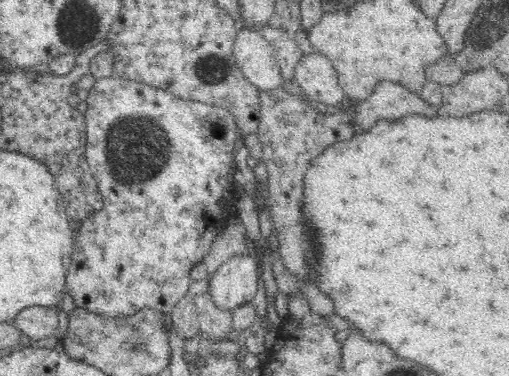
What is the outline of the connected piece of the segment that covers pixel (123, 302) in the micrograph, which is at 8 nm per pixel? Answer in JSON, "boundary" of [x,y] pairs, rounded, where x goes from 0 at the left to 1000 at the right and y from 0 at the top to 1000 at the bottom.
{"boundary":[[[230,199],[189,210],[173,242],[169,271],[171,290],[165,301],[169,402],[165,412],[171,439],[181,449],[181,468],[189,473],[202,529],[202,556],[163,585],[157,606],[145,617],[139,702],[128,737],[132,774],[143,790],[149,814],[198,840],[246,843],[265,835],[281,816],[293,816],[322,835],[334,832],[346,806],[369,779],[369,758],[377,758],[381,705],[389,705],[389,697],[401,694],[401,684],[409,684],[424,630],[448,598],[450,582],[464,561],[460,545],[448,545],[448,513],[456,513],[456,503],[466,505],[458,463],[464,460],[464,410],[473,375],[464,311],[448,290],[397,277],[385,266],[361,266],[318,234],[305,234]]]}

